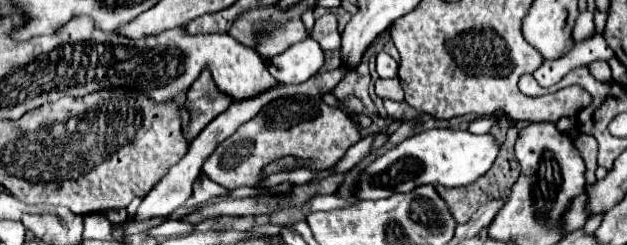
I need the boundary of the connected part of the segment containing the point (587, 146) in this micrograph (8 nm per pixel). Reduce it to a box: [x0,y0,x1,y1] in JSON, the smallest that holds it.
[572,127,598,185]

